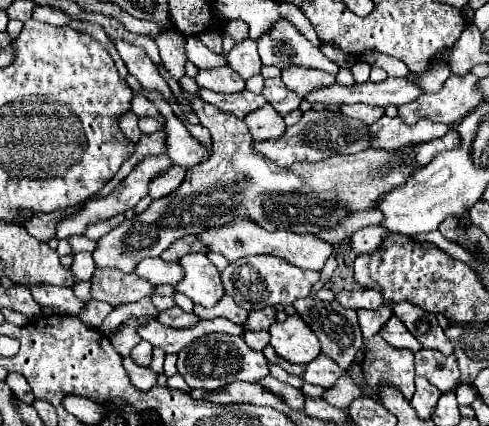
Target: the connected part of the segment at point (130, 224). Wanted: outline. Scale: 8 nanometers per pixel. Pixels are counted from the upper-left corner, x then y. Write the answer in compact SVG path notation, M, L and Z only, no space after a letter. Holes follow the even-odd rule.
M192 98L192 106L200 124L210 130L214 142L210 158L190 168L178 190L160 200L152 200L142 214L126 218L120 226L102 236L100 246L92 252L98 266L128 274L142 258L160 256L174 240L212 226L224 226L236 216L254 218L254 222L266 230L292 230L294 234L316 236L322 230L336 228L356 210L374 210L388 190L404 186L414 172L428 166L442 150L460 146L460 134L450 128L444 138L400 150L370 148L352 156L332 156L324 162L302 162L292 170L280 170L274 162L256 152L252 134L242 118L222 112L200 98ZM410 156L414 156L414 162L406 164ZM394 160L400 164L388 168Z

